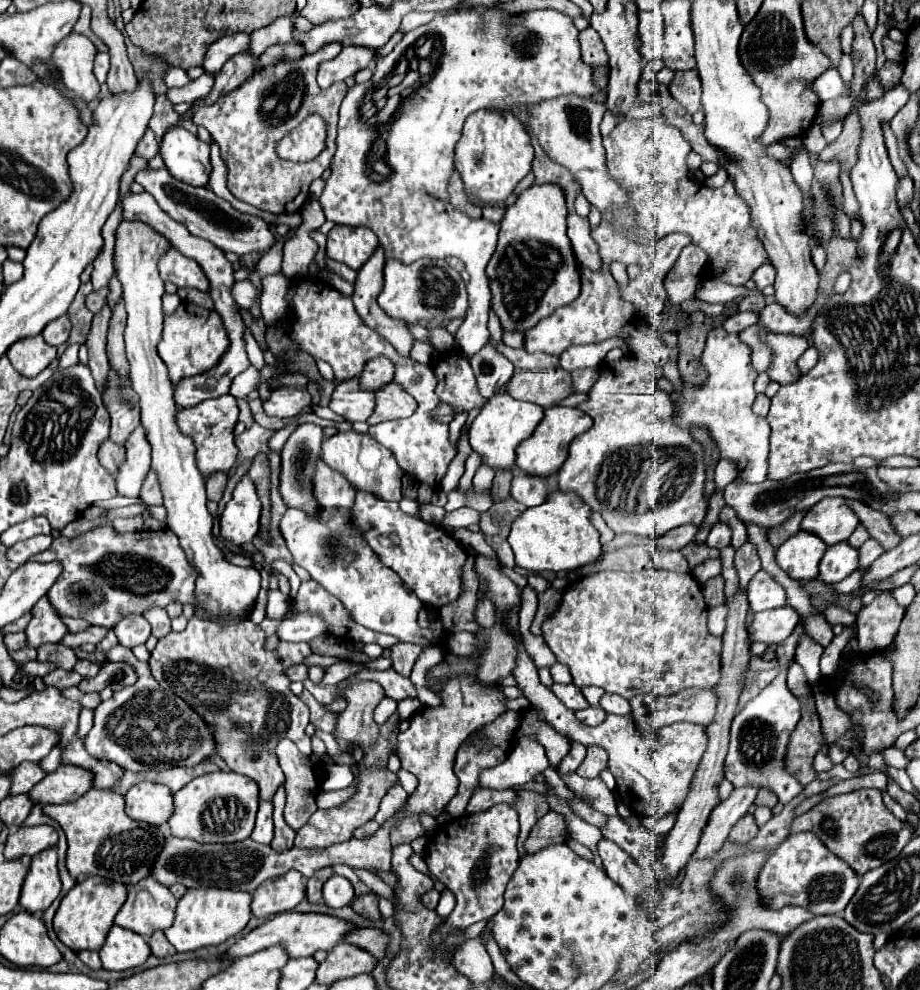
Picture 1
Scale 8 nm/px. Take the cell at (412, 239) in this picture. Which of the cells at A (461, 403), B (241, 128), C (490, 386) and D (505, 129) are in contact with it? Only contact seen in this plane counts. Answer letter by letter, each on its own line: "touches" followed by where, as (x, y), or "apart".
A: touches (464, 356)
B: touches (338, 115)
C: touches (478, 350)
D: touches (463, 125)

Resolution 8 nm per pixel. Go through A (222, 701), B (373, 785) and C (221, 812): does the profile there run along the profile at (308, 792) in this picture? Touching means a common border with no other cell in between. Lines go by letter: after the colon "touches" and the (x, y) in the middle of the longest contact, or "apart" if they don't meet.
A: touches (276, 758)
B: touches (308, 820)
C: apart

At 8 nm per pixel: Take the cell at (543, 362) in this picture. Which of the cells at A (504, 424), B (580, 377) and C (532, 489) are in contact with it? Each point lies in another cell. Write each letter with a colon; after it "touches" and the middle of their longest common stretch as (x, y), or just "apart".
A: apart
B: apart
C: apart

